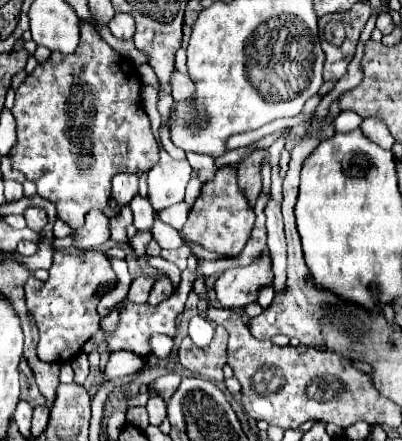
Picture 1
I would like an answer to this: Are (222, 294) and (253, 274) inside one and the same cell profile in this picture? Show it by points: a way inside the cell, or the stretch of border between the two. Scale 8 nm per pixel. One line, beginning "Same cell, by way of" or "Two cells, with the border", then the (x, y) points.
Same cell, by way of (237, 285)

